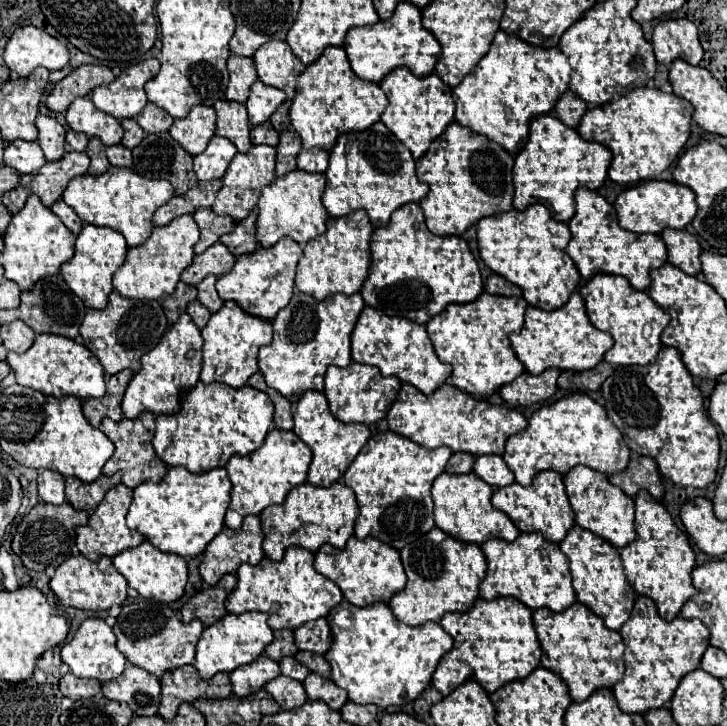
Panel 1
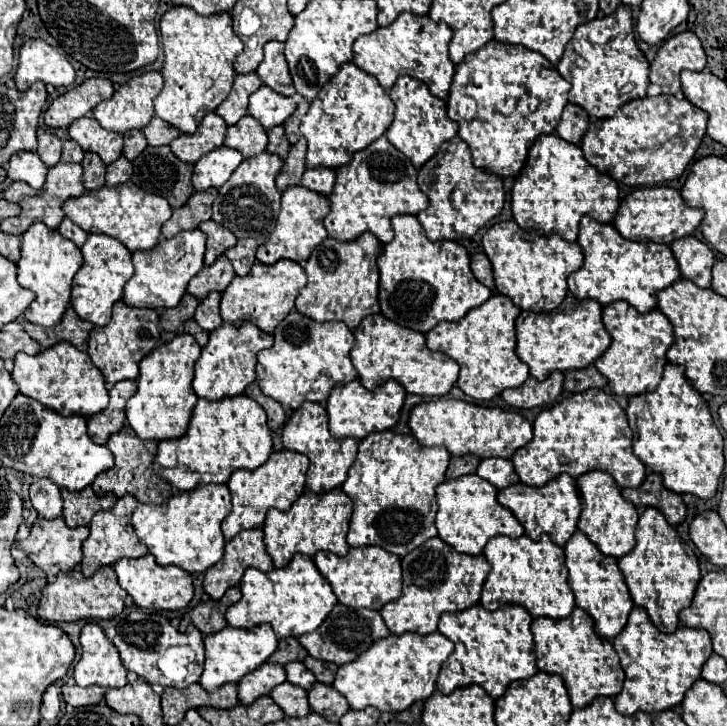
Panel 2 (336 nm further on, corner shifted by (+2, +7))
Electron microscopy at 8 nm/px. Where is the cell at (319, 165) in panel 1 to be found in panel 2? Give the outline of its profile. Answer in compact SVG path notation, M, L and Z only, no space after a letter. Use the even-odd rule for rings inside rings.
M306 169L302 177L302 185L310 191L318 191L320 195L328 197L332 193L336 181L336 171L334 169Z

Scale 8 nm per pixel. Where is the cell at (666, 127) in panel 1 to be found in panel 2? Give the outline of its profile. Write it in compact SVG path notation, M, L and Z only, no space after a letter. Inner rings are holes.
M674 95L634 99L624 107L620 107L614 117L594 121L588 127L588 133L584 135L580 149L584 151L584 157L586 161L590 161L590 165L594 165L600 173L608 173L610 177L614 177L624 185L632 185L632 187L660 185L664 181L678 179L684 173L696 149L700 147L702 137L706 135L706 123L708 123L708 113L694 107L688 99L680 99Z

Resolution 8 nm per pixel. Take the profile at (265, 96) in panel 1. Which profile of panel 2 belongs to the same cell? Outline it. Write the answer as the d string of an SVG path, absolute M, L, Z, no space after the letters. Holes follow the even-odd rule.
M262 85L258 91L254 91L250 95L248 113L264 129L272 129L276 125L282 125L294 111L296 111L296 101L292 97L278 95L266 85Z

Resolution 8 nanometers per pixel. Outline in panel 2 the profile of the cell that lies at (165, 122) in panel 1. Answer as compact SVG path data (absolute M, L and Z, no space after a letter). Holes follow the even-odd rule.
M154 117L144 129L144 135L146 135L146 139L148 139L148 145L150 147L162 147L162 145L170 145L178 135L180 135L180 131L178 129L174 129L174 127L170 127L170 125L166 125L164 121L160 121L158 117Z

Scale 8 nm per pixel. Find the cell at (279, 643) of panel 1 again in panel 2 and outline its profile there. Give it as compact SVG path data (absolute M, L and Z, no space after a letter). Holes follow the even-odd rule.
M282 639L278 649L274 651L274 657L270 657L270 663L280 663L286 665L290 661L304 661L308 657L306 649L302 649L302 645L298 643L298 639Z

